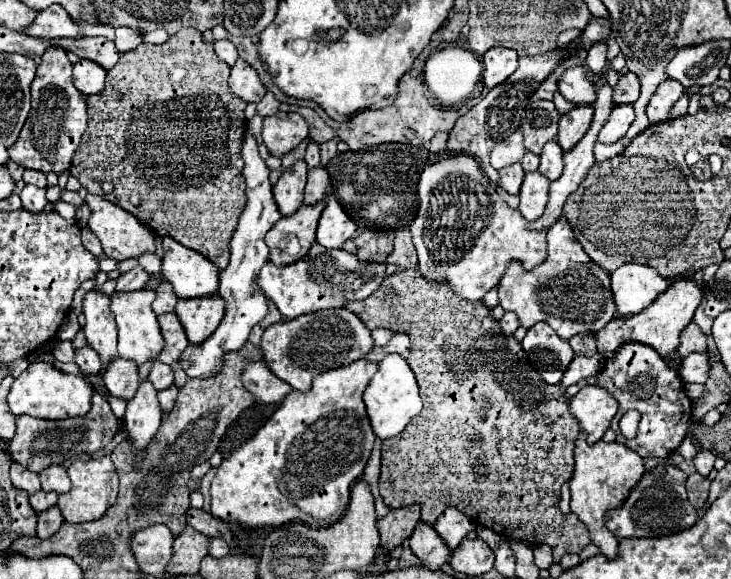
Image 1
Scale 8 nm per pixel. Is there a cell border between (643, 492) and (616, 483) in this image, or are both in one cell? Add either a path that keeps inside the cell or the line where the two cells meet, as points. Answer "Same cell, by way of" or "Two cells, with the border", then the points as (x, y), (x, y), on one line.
Two cells, with the border (619, 539), (605, 526), (605, 512), (621, 507), (621, 504), (627, 499), (629, 492), (637, 485), (641, 476), (646, 472)

